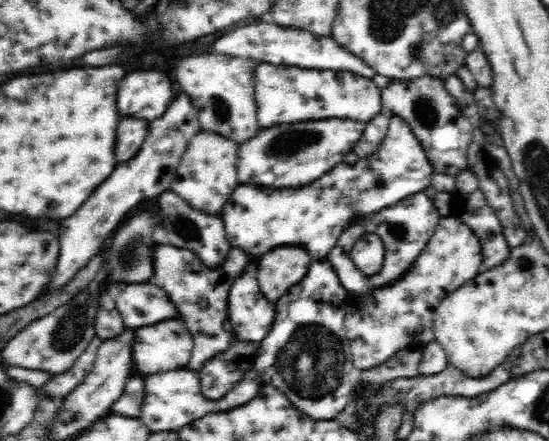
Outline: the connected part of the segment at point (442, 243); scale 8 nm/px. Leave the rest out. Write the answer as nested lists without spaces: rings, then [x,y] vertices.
[[[443,218],[437,226],[437,230],[431,236],[431,240],[421,251],[421,256],[411,264],[411,268],[391,281],[388,285],[381,285],[367,290],[365,294],[357,294],[350,297],[348,306],[345,307],[345,331],[349,337],[349,347],[353,353],[353,364],[361,372],[375,368],[389,360],[396,352],[403,349],[419,349],[427,343],[435,341],[433,326],[436,308],[440,302],[454,290],[467,284],[482,271],[481,247],[477,236],[467,228],[466,224],[459,222],[457,218]]]

